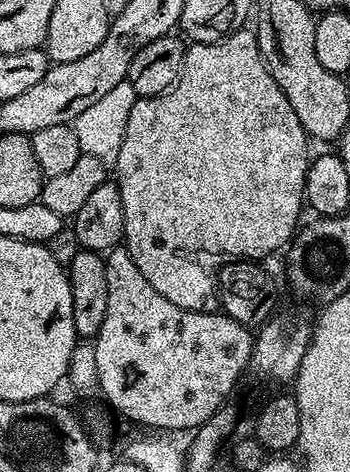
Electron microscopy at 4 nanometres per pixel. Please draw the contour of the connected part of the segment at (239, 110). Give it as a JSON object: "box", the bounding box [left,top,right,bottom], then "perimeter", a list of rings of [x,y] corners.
{"box":[115,28,311,313],"perimeter":[[[242,28],[228,34],[219,42],[199,42],[190,45],[185,51],[181,75],[175,85],[166,94],[156,94],[154,98],[138,98],[128,117],[127,128],[123,135],[123,144],[115,163],[115,181],[123,196],[123,224],[125,225],[124,249],[129,251],[131,260],[135,260],[135,268],[147,276],[151,288],[159,292],[159,296],[167,296],[171,304],[191,312],[210,313],[214,309],[215,299],[219,294],[217,275],[220,260],[261,260],[264,254],[280,251],[292,239],[299,229],[301,206],[306,205],[305,177],[311,161],[309,154],[310,139],[303,124],[299,124],[299,116],[295,116],[295,108],[287,100],[287,96],[279,88],[279,84],[271,76],[261,58],[256,33],[252,29]]]}

